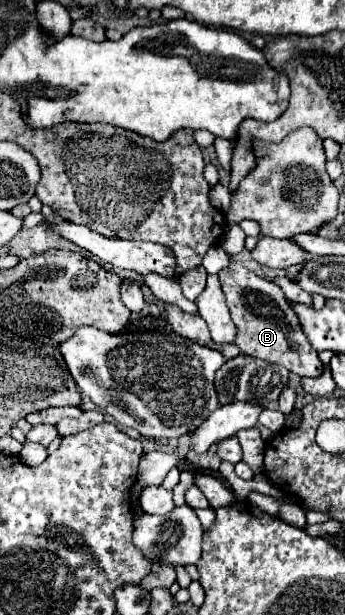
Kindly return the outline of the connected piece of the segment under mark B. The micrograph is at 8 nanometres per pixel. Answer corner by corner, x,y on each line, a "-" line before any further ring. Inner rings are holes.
230,256
230,266
220,270
218,276
220,276
222,292
226,298
226,306
238,328
238,336
236,336
234,344
242,350
242,354
262,358
272,364
280,364
298,376
316,378
322,374
322,362
318,360
318,352
312,350
310,342
306,340
306,336
300,330
296,314
292,312
288,300
284,298
284,292
274,282
260,278
254,272
246,270
234,256
-
268,304
274,304
278,314
272,314
272,316
260,314
260,308
268,306

